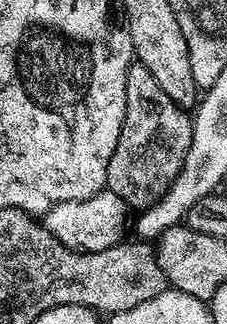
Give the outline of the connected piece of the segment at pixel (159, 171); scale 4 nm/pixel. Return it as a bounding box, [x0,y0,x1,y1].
[106,62,192,209]

